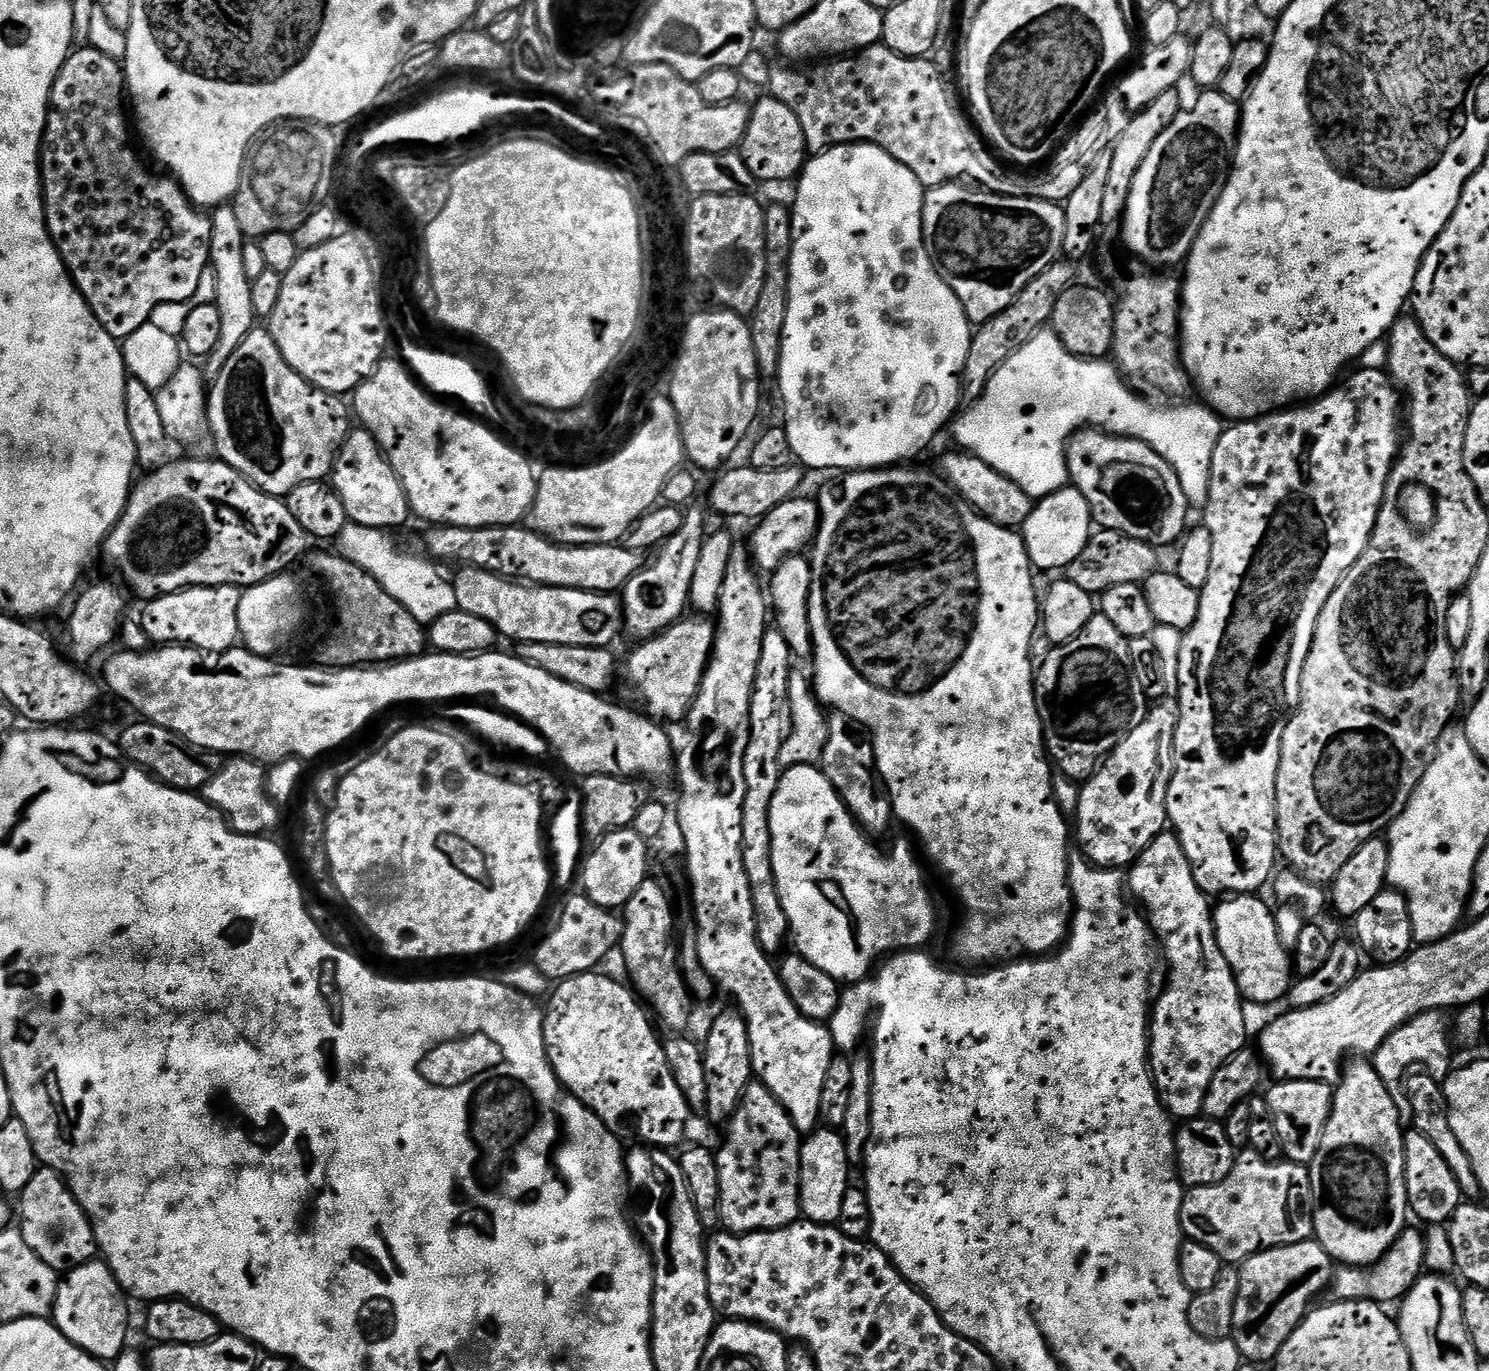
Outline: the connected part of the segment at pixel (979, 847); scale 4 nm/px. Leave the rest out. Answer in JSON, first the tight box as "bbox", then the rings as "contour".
{"bbox":[808,466,1074,966],"contour":[[[887,466],[887,467],[885,467],[885,468],[861,468],[861,469],[859,469],[859,470],[848,470],[848,471],[845,471],[845,472],[844,472],[844,473],[843,473],[843,475],[841,475],[841,476],[844,476],[844,477],[842,477],[842,478],[841,478],[841,480],[836,480],[836,481],[834,481],[834,482],[833,482],[833,484],[828,484],[828,485],[826,485],[826,486],[825,486],[825,488],[824,488],[824,489],[822,489],[822,490],[821,490],[821,492],[820,492],[820,496],[819,496],[819,495],[818,495],[818,503],[819,503],[819,506],[820,506],[820,525],[819,525],[819,526],[818,526],[818,530],[817,530],[817,531],[816,531],[816,538],[815,538],[815,540],[813,540],[813,541],[812,541],[812,543],[811,543],[811,545],[810,545],[810,563],[811,563],[811,566],[812,566],[812,585],[811,585],[811,586],[810,586],[810,602],[809,602],[809,603],[808,603],[808,605],[809,605],[809,606],[810,606],[810,630],[811,630],[811,631],[812,631],[812,656],[813,656],[813,657],[814,657],[814,661],[815,661],[815,660],[816,660],[816,672],[815,672],[815,668],[814,668],[814,687],[815,687],[815,689],[816,689],[816,699],[817,699],[817,700],[819,700],[819,701],[820,701],[820,703],[821,703],[821,705],[824,705],[824,706],[827,706],[827,707],[828,707],[828,708],[829,708],[829,709],[832,709],[832,710],[835,710],[835,711],[837,711],[837,712],[840,712],[840,713],[842,713],[842,715],[843,715],[843,716],[846,716],[846,717],[848,717],[848,719],[849,719],[849,720],[851,720],[851,721],[853,721],[853,722],[855,722],[855,723],[856,723],[856,724],[857,724],[857,725],[859,725],[859,727],[860,727],[860,728],[861,728],[861,729],[864,729],[864,728],[869,728],[869,730],[868,730],[868,729],[864,729],[864,730],[867,730],[867,731],[868,731],[868,732],[869,732],[869,733],[870,733],[870,736],[871,736],[871,741],[872,741],[872,744],[873,744],[873,745],[874,745],[874,746],[875,746],[875,747],[876,747],[876,769],[878,769],[878,771],[879,771],[879,772],[880,772],[880,777],[882,777],[882,778],[883,778],[883,779],[884,779],[884,787],[885,787],[885,788],[887,788],[887,789],[888,789],[888,796],[889,796],[889,797],[890,797],[890,798],[891,798],[891,800],[892,800],[892,815],[893,815],[893,817],[895,817],[895,819],[896,819],[896,820],[897,820],[897,821],[899,821],[899,823],[900,823],[900,820],[901,820],[901,822],[902,822],[902,823],[904,823],[904,824],[905,824],[905,826],[906,826],[906,827],[908,827],[908,828],[909,828],[909,830],[910,830],[910,831],[912,831],[912,832],[913,832],[913,834],[914,834],[914,835],[916,835],[916,836],[917,836],[917,838],[918,838],[918,839],[920,839],[920,844],[921,844],[921,846],[922,846],[922,847],[924,847],[924,852],[925,852],[925,854],[926,854],[926,855],[928,855],[928,860],[929,860],[929,862],[930,862],[930,863],[932,863],[932,864],[933,864],[933,866],[934,866],[934,867],[936,867],[936,868],[937,868],[937,870],[938,870],[938,871],[940,871],[940,872],[941,872],[941,874],[942,874],[942,875],[944,875],[944,876],[945,876],[945,878],[946,878],[946,879],[948,879],[948,884],[949,884],[949,886],[950,886],[950,887],[952,887],[952,888],[953,888],[953,890],[954,890],[954,891],[956,891],[956,896],[957,896],[957,898],[958,898],[958,899],[960,899],[960,900],[961,900],[961,902],[962,902],[962,903],[964,903],[964,908],[965,908],[965,910],[966,910],[966,911],[968,911],[968,912],[973,912],[973,914],[974,914],[974,915],[976,915],[976,916],[968,916],[968,917],[966,917],[966,918],[965,918],[965,920],[964,920],[964,929],[962,929],[962,930],[961,930],[961,932],[960,932],[960,933],[958,933],[958,934],[957,934],[957,936],[956,936],[956,937],[954,937],[954,938],[953,938],[953,940],[952,940],[952,948],[953,948],[953,950],[954,950],[954,951],[956,951],[956,956],[957,956],[957,958],[958,958],[958,959],[960,959],[960,960],[965,960],[965,962],[966,962],[966,963],[968,963],[968,964],[965,964],[965,965],[968,965],[968,966],[984,966],[984,965],[987,965],[987,964],[988,964],[988,963],[989,963],[989,962],[1004,962],[1004,961],[1007,961],[1007,960],[1008,960],[1008,959],[1009,959],[1009,957],[1012,957],[1012,958],[1020,958],[1020,957],[1023,957],[1023,956],[1024,956],[1024,955],[1025,955],[1025,954],[1027,954],[1027,955],[1028,955],[1028,956],[1029,956],[1029,957],[1032,957],[1032,958],[1039,958],[1039,957],[1041,957],[1041,956],[1043,956],[1043,955],[1045,955],[1045,954],[1048,954],[1048,953],[1051,953],[1051,952],[1052,952],[1052,951],[1053,951],[1053,950],[1055,950],[1055,949],[1057,949],[1057,948],[1059,948],[1059,947],[1060,947],[1060,945],[1061,945],[1061,944],[1063,944],[1063,943],[1065,943],[1065,941],[1067,941],[1067,938],[1068,938],[1068,929],[1069,929],[1069,927],[1070,927],[1070,925],[1071,925],[1071,923],[1072,923],[1072,913],[1073,913],[1073,911],[1074,911],[1074,897],[1073,897],[1073,895],[1072,895],[1072,887],[1071,887],[1071,886],[1070,886],[1070,882],[1069,882],[1069,881],[1068,881],[1068,865],[1069,865],[1069,863],[1070,863],[1070,855],[1069,855],[1069,856],[1068,856],[1068,840],[1069,840],[1069,844],[1070,844],[1070,824],[1069,824],[1069,821],[1068,821],[1068,824],[1067,824],[1067,822],[1066,822],[1066,821],[1064,821],[1064,820],[1067,820],[1067,819],[1066,819],[1066,816],[1065,816],[1065,813],[1063,813],[1063,812],[1061,812],[1061,811],[1060,811],[1060,803],[1058,803],[1058,802],[1057,802],[1057,800],[1056,800],[1056,797],[1055,797],[1055,796],[1053,796],[1053,795],[1052,795],[1052,778],[1053,778],[1053,775],[1054,775],[1054,768],[1053,768],[1053,765],[1052,765],[1052,764],[1051,764],[1051,763],[1049,763],[1049,761],[1048,761],[1048,760],[1047,760],[1047,759],[1046,759],[1046,745],[1045,745],[1045,743],[1044,743],[1044,728],[1043,728],[1043,727],[1042,727],[1042,725],[1040,725],[1040,715],[1039,715],[1039,714],[1038,714],[1038,710],[1037,710],[1037,709],[1036,709],[1036,689],[1035,689],[1035,687],[1034,687],[1034,660],[1033,660],[1033,664],[1032,664],[1032,639],[1034,639],[1034,638],[1035,638],[1035,636],[1038,636],[1038,625],[1039,625],[1039,624],[1040,624],[1040,623],[1041,623],[1041,620],[1042,620],[1042,604],[1041,604],[1041,601],[1040,601],[1040,600],[1039,600],[1039,599],[1038,599],[1038,592],[1037,592],[1037,596],[1036,596],[1036,588],[1035,588],[1035,586],[1034,586],[1034,585],[1032,585],[1032,576],[1033,576],[1033,577],[1034,577],[1034,569],[1033,569],[1033,566],[1032,566],[1032,563],[1031,563],[1031,562],[1030,562],[1030,558],[1029,558],[1029,557],[1028,557],[1028,555],[1027,555],[1027,554],[1026,554],[1026,546],[1025,546],[1025,545],[1024,545],[1024,538],[1023,538],[1023,535],[1021,535],[1021,533],[1020,533],[1020,532],[1019,532],[1019,531],[1016,531],[1016,530],[1013,530],[1013,529],[1011,529],[1011,528],[1003,528],[1003,526],[1002,526],[1002,525],[1001,525],[1001,524],[995,524],[995,523],[994,523],[994,521],[993,521],[993,520],[988,520],[988,519],[986,519],[986,518],[985,518],[985,517],[984,517],[984,515],[982,515],[982,513],[981,513],[981,512],[977,512],[977,511],[976,511],[976,509],[975,509],[975,508],[972,508],[972,507],[971,507],[971,506],[970,506],[970,505],[968,505],[968,504],[967,504],[967,502],[965,502],[965,501],[964,501],[964,500],[963,500],[963,498],[962,498],[962,497],[960,497],[960,495],[958,495],[958,494],[957,494],[957,492],[956,492],[956,489],[955,489],[955,488],[953,488],[953,487],[952,487],[952,485],[951,485],[951,484],[949,484],[949,483],[948,483],[948,481],[947,481],[947,480],[945,480],[945,479],[944,479],[944,477],[943,477],[943,475],[941,475],[941,473],[940,473],[940,472],[939,472],[939,471],[936,471],[936,470],[933,470],[933,472],[931,472],[931,470],[930,470],[930,469],[928,469],[928,468],[908,468],[908,467],[912,467],[912,466]]]}

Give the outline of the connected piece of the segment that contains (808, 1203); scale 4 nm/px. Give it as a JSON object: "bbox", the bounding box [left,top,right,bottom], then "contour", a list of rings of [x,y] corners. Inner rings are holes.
{"bbox":[800,1126,850,1225],"contour":[[[820,1126],[816,1131],[809,1132],[803,1137],[800,1146],[800,1210],[803,1219],[813,1220],[816,1224],[835,1225],[837,1223],[842,1211],[843,1196],[850,1187],[848,1167],[850,1167],[850,1161],[846,1142],[837,1129]]]}

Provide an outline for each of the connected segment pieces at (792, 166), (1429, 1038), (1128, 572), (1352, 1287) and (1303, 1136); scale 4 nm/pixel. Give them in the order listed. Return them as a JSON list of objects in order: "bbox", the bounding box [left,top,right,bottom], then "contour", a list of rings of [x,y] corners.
[{"bbox":[738,94,809,184],"contour":[[[764,94],[756,105],[751,105],[746,134],[738,151],[742,162],[746,162],[746,170],[754,174],[756,181],[764,183],[765,180],[768,184],[788,180],[791,176],[792,179],[799,177],[809,155],[806,138],[802,134],[802,125],[798,123],[794,110],[790,110],[790,106],[778,102],[770,94]]]},{"bbox":[1372,1009,1454,1128],"contour":[[[1439,1009],[1428,1012],[1421,1012],[1412,1020],[1408,1020],[1395,1031],[1392,1031],[1373,1053],[1372,1061],[1378,1076],[1390,1090],[1391,1097],[1394,1098],[1395,1105],[1398,1106],[1399,1122],[1405,1128],[1411,1127],[1413,1120],[1413,1107],[1410,1106],[1409,1099],[1403,1093],[1403,1082],[1407,1074],[1412,1070],[1412,1066],[1420,1064],[1427,1075],[1434,1077],[1435,1080],[1444,1081],[1451,1072],[1454,1061],[1451,1060],[1452,1050],[1450,1048],[1450,1024],[1443,1017],[1445,1016]]]},{"bbox":[1066,528,1160,594],"contour":[[[1100,528],[1093,531],[1090,542],[1086,542],[1086,550],[1070,562],[1066,569],[1066,579],[1074,582],[1074,586],[1082,586],[1082,590],[1093,594],[1099,594],[1110,590],[1110,586],[1120,586],[1122,584],[1143,585],[1149,576],[1158,571],[1156,564],[1160,556],[1153,545],[1142,542],[1138,538],[1130,538],[1125,532]]]},{"bbox":[1330,1227,1425,1306],"contour":[[[1405,1227],[1404,1233],[1397,1238],[1394,1246],[1386,1250],[1386,1254],[1376,1264],[1367,1266],[1340,1266],[1335,1269],[1330,1285],[1330,1296],[1333,1301],[1337,1300],[1371,1300],[1373,1304],[1381,1306],[1395,1305],[1404,1299],[1417,1280],[1425,1271],[1424,1255],[1424,1232],[1421,1229]]]},{"bbox":[1267,1080,1333,1166],"contour":[[[1282,1080],[1273,1085],[1268,1092],[1267,1115],[1278,1130],[1284,1156],[1295,1164],[1307,1166],[1312,1163],[1314,1154],[1318,1154],[1326,1122],[1332,1113],[1333,1085],[1317,1080]]]}]

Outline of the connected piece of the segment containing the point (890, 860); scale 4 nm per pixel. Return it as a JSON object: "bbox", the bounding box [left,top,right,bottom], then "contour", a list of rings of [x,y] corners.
{"bbox":[770,764,936,982],"contour":[[[799,764],[793,768],[783,769],[778,782],[778,790],[774,790],[774,802],[770,802],[770,838],[772,839],[772,861],[774,862],[776,889],[782,898],[782,910],[786,910],[791,943],[793,945],[796,943],[795,951],[799,955],[814,962],[814,966],[818,966],[818,970],[830,974],[830,978],[834,978],[838,982],[845,982],[844,980],[848,980],[847,982],[863,981],[873,971],[877,961],[885,954],[892,954],[897,950],[920,950],[928,946],[924,944],[931,942],[932,935],[936,932],[936,908],[932,905],[932,892],[928,889],[927,882],[924,881],[924,872],[920,869],[920,864],[916,861],[911,846],[906,841],[900,840],[889,850],[888,856],[883,856],[871,844],[873,841],[869,839],[864,829],[848,813],[848,808],[842,802],[840,795],[837,794],[835,786],[824,777],[824,773],[820,771],[819,767]]]}

